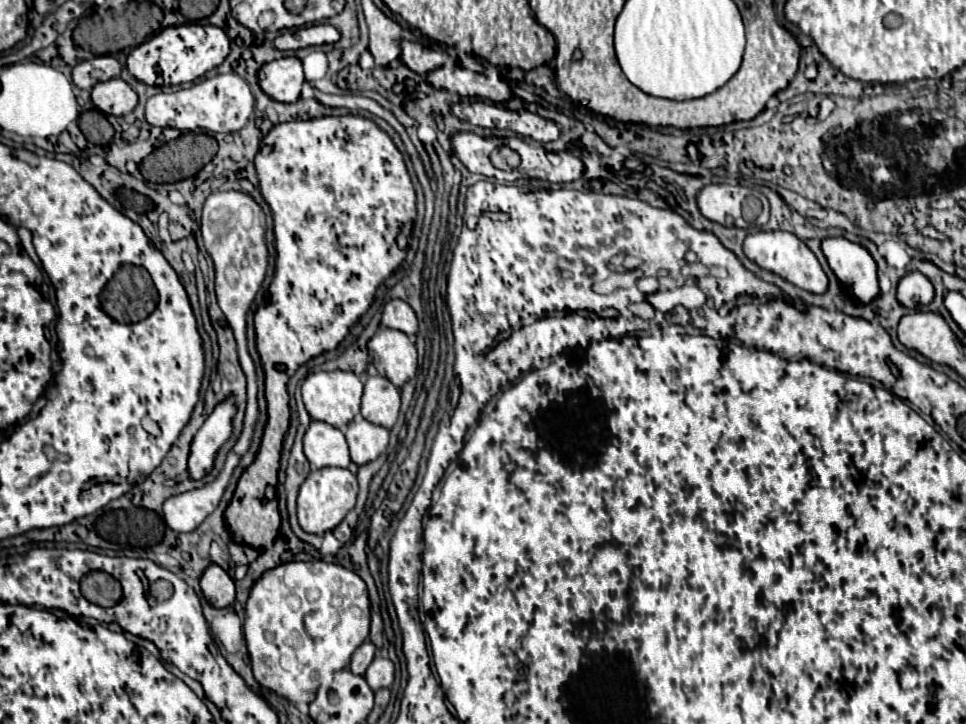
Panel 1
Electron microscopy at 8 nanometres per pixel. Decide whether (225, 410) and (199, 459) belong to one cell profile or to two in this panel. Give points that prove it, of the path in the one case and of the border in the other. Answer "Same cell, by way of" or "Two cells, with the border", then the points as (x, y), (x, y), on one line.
Same cell, by way of (200, 454)

